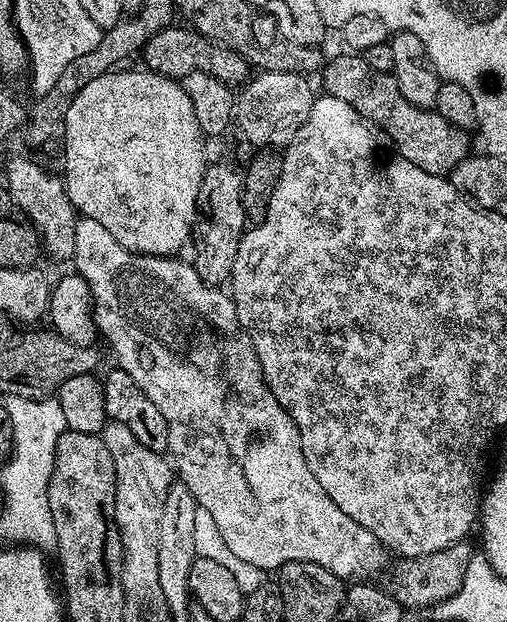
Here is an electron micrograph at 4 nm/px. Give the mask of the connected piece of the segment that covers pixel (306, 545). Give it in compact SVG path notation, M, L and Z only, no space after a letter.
M78 217L75 224L75 246L71 262L72 265L77 265L74 266L76 273L80 274L83 280L87 280L91 288L93 319L97 325L97 333L103 342L105 338L106 344L113 349L113 354L117 357L116 365L120 370L127 372L127 376L131 376L131 380L139 384L147 400L151 400L151 404L155 404L155 408L163 412L163 420L167 420L167 432L169 433L168 453L173 454L171 462L179 475L180 482L191 492L197 505L207 508L207 513L215 519L215 525L219 527L219 536L223 536L227 548L231 548L231 552L235 552L239 560L247 560L247 564L263 572L280 571L283 564L292 562L310 562L327 568L336 578L342 580L376 579L373 577L385 566L385 557L387 557L385 547L374 534L367 532L367 528L363 528L358 522L351 520L347 512L340 510L331 500L331 496L323 492L319 480L311 476L311 468L307 468L307 460L303 456L299 428L295 420L291 420L291 416L279 404L279 400L275 400L263 376L259 356L255 356L251 336L247 336L247 332L239 324L239 316L235 312L232 297L224 289L208 286L203 280L199 280L199 272L195 272L192 261L180 262L179 259L180 257L177 256L164 258L150 254L133 254L127 248L123 248L123 244L119 244L119 240L115 240L115 236L111 236L111 232L107 232L107 228L103 228L103 224L99 224L96 220Z

